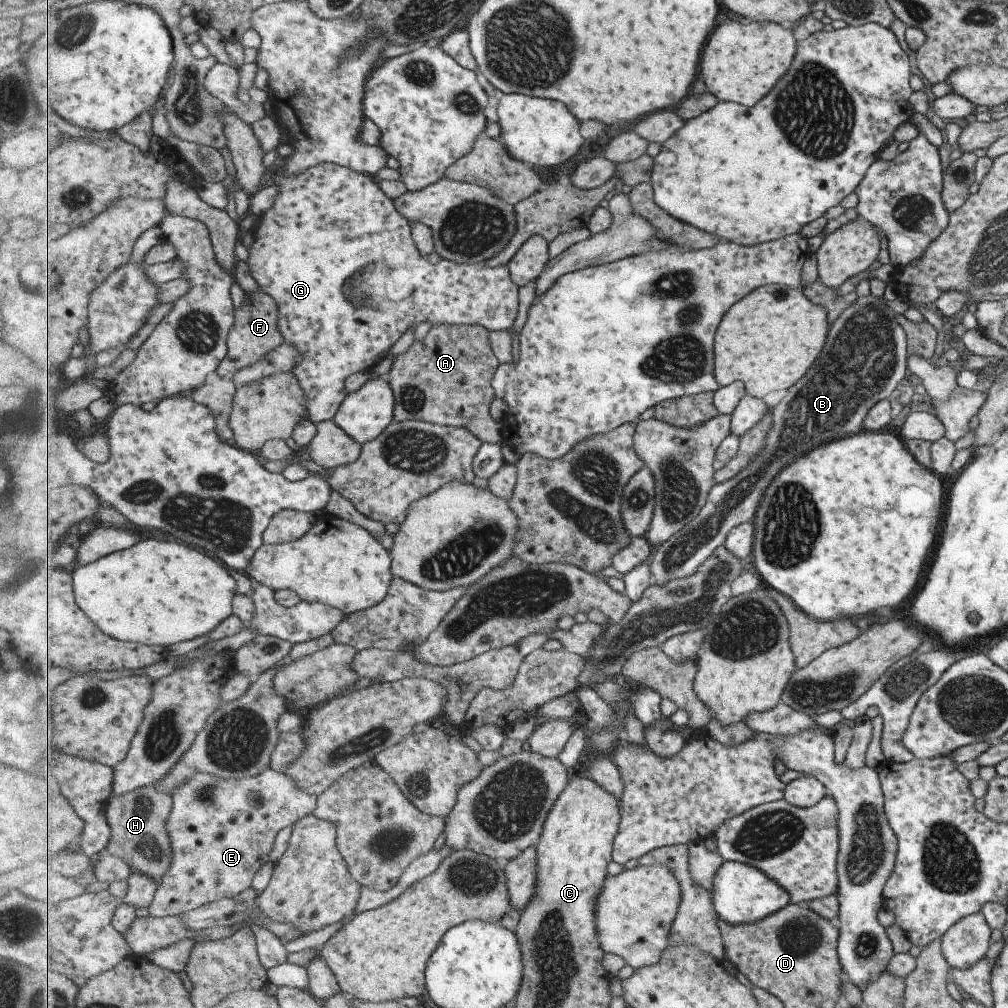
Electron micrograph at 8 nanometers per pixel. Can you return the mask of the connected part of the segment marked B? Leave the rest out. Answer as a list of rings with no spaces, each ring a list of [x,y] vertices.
[[[871,294],[856,298],[832,322],[822,352],[813,361],[805,376],[788,390],[774,408],[772,412],[774,425],[769,431],[762,453],[736,477],[716,483],[700,514],[689,521],[683,530],[673,535],[665,544],[655,548],[651,567],[655,584],[663,584],[666,580],[682,578],[697,572],[697,568],[703,564],[703,560],[707,560],[719,546],[726,542],[728,534],[733,529],[743,523],[753,522],[768,486],[791,462],[795,462],[824,442],[835,441],[863,430],[863,420],[867,416],[869,408],[877,401],[888,398],[899,380],[904,377],[907,367],[906,338],[901,325],[897,324],[900,317],[880,300],[883,298],[877,298]]]

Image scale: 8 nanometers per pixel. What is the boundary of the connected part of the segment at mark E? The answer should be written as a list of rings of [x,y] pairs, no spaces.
[[[273,768],[239,780],[197,773],[173,798],[168,829],[174,859],[149,908],[153,917],[183,915],[249,890],[255,874],[270,861],[277,833],[317,810],[317,795],[302,791]]]

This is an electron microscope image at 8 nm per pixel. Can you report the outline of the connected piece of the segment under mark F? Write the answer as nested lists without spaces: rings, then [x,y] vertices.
[[[261,289],[246,293],[243,306],[236,307],[236,324],[228,336],[228,353],[221,361],[215,377],[232,378],[235,373],[267,357],[273,349],[277,349],[284,342],[284,336],[280,331],[280,310],[276,300]]]

